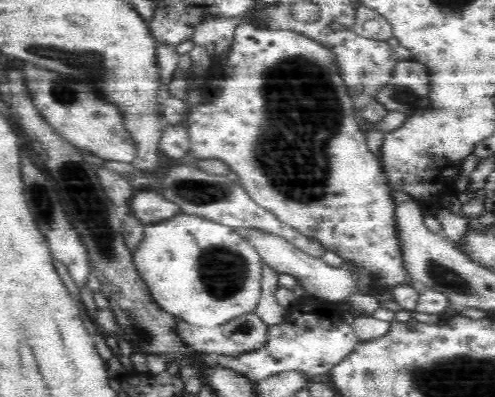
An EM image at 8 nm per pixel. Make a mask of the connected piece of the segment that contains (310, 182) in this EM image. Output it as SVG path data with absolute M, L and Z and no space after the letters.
M243 22L234 27L231 44L216 62L225 65L225 69L221 73L225 73L229 77L221 77L209 85L209 89L211 89L209 99L213 105L199 103L190 109L189 117L185 123L189 135L189 149L186 154L196 158L215 157L227 162L227 165L232 169L232 175L240 180L241 185L259 205L271 211L283 223L295 227L305 237L315 240L325 252L339 255L343 261L351 263L355 269L361 269L363 275L369 275L369 293L373 296L383 295L389 289L392 291L397 285L410 285L410 287L422 289L405 265L403 240L399 236L401 233L400 222L396 212L396 191L391 187L389 178L376 153L372 153L370 150L366 133L361 130L361 125L354 115L355 105L353 105L352 89L348 87L344 75L342 75L341 66L337 64L337 54L333 52L333 48L315 40L315 38L307 37L307 34L295 32L295 30L262 27Z

